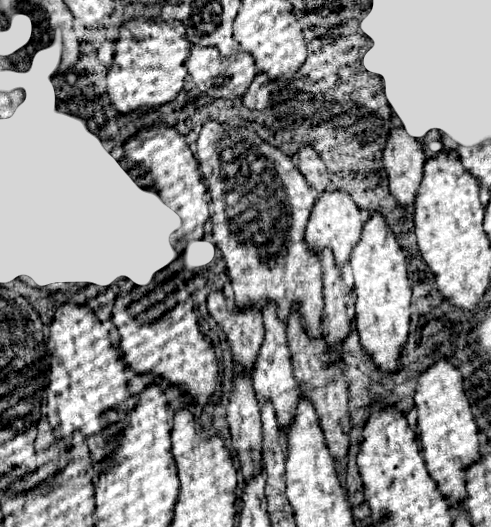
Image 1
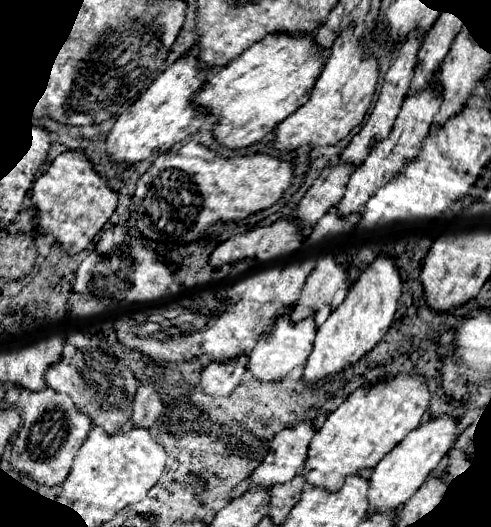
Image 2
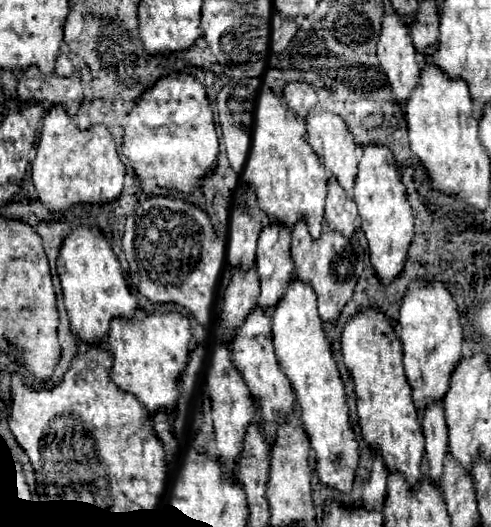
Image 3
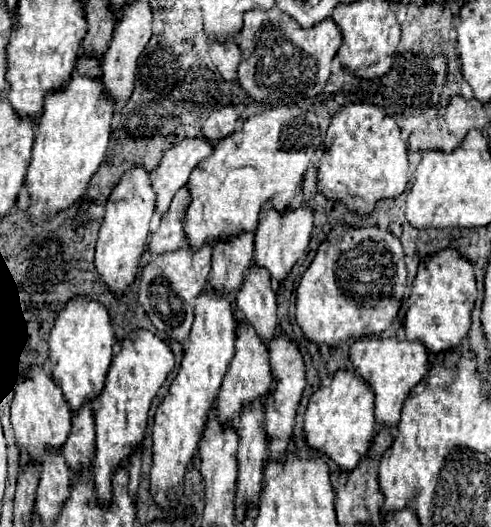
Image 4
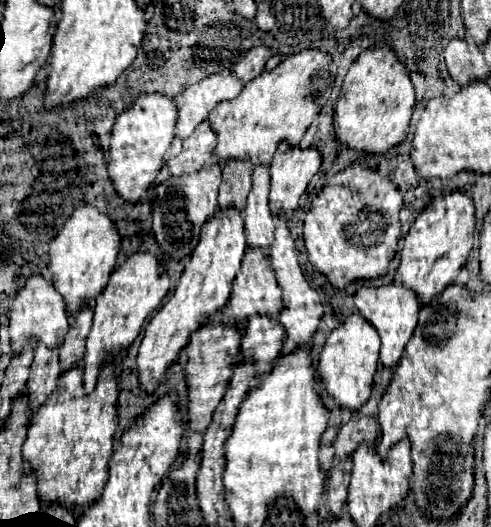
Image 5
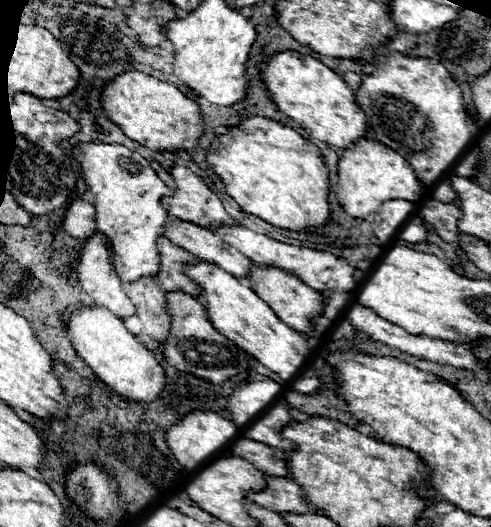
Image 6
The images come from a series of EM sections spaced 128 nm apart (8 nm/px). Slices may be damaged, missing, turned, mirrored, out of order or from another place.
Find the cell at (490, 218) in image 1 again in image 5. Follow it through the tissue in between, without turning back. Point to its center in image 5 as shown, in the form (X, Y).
(25, 38)

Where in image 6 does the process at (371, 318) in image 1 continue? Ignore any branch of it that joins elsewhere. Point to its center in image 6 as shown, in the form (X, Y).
(125, 366)

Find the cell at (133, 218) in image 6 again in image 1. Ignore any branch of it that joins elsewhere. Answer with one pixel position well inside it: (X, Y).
(260, 203)

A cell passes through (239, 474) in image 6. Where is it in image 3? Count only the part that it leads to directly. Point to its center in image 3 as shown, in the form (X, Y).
(473, 408)

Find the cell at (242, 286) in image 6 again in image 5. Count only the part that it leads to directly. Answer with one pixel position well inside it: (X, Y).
(201, 291)

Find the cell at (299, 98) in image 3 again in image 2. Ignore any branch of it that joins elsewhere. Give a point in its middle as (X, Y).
(216, 380)

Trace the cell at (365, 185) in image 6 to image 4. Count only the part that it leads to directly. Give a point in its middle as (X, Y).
(391, 366)

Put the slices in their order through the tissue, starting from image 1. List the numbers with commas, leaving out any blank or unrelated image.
1, 2, 3, 4, 5, 6

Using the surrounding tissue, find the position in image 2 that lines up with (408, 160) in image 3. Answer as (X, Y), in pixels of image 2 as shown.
(326, 413)

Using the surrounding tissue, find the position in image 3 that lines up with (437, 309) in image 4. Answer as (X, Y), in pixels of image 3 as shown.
(95, 266)

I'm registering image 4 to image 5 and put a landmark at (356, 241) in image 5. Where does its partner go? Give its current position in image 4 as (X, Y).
(357, 274)

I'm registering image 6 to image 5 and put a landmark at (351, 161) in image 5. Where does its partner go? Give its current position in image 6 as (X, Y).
(223, 158)

